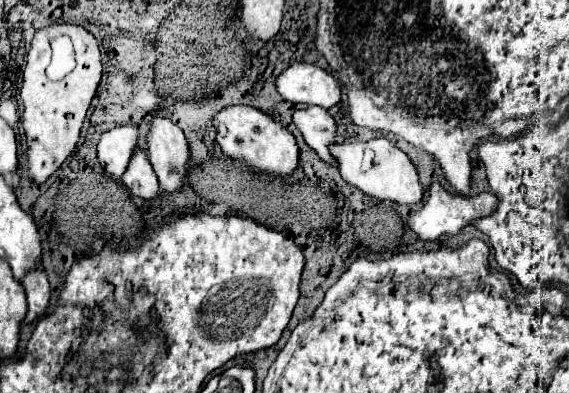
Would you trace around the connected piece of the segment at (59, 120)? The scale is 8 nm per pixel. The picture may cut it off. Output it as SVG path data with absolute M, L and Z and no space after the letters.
M55 22L35 32L21 86L21 100L25 108L21 124L27 136L29 174L35 184L41 186L75 150L81 124L97 94L101 74L103 66L99 44L83 26Z

